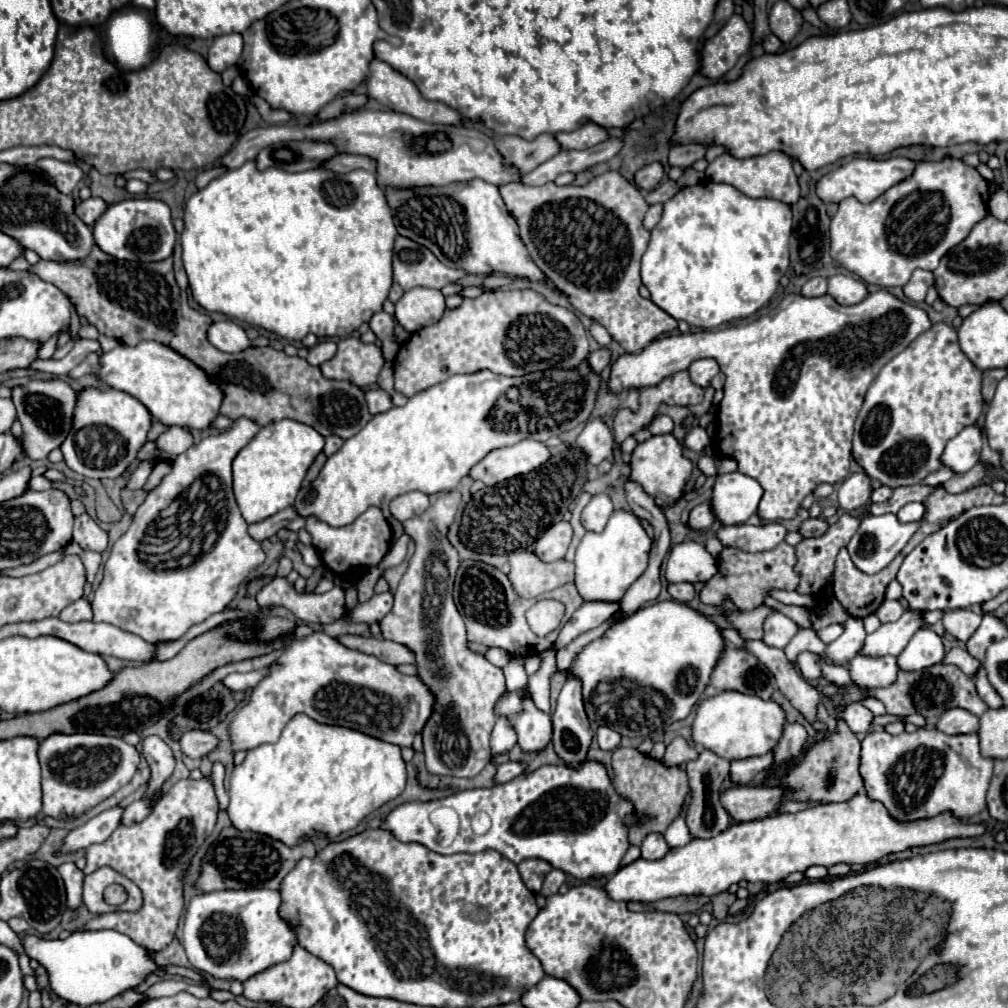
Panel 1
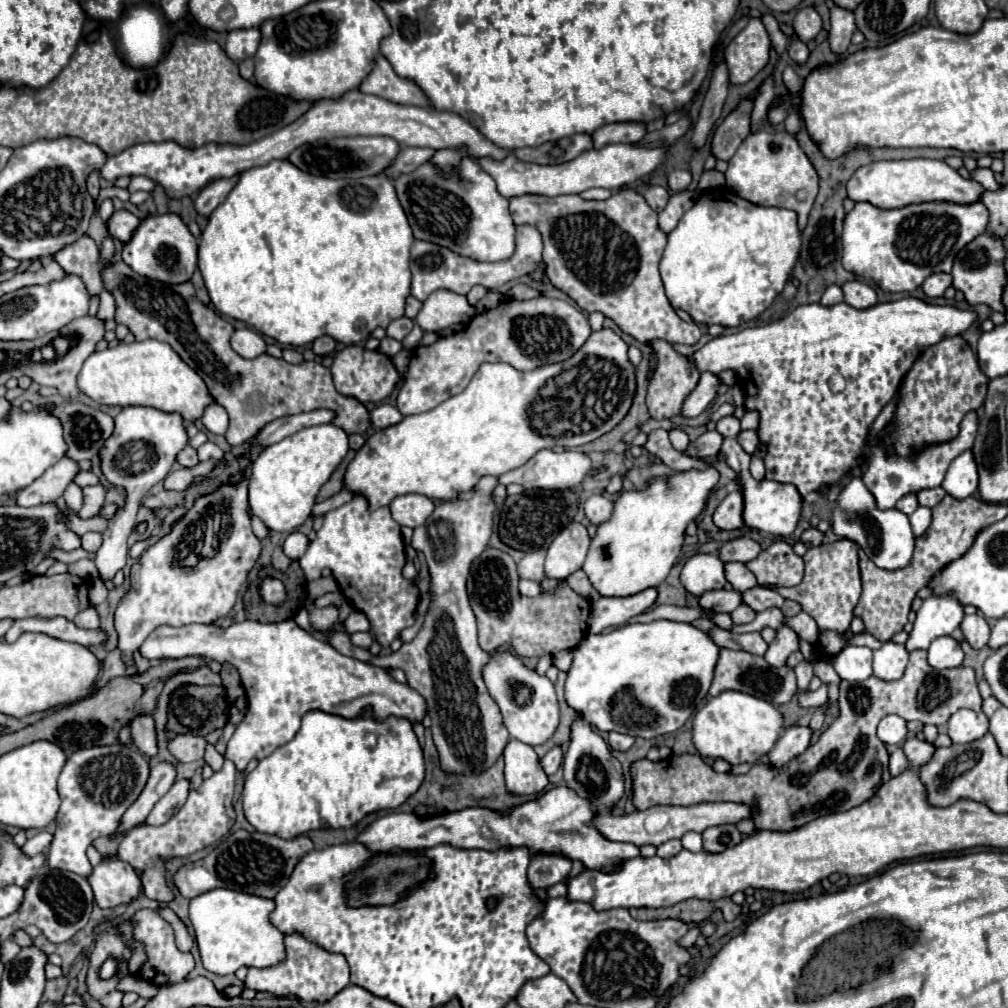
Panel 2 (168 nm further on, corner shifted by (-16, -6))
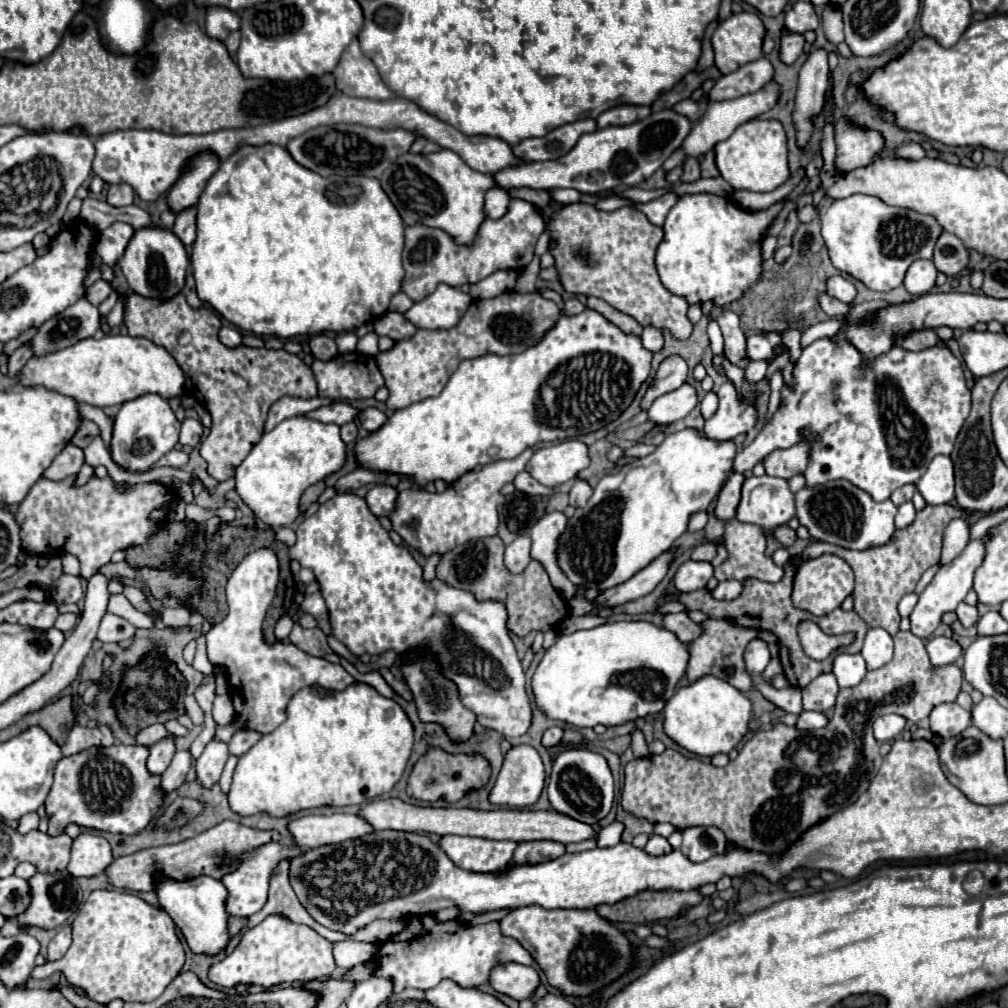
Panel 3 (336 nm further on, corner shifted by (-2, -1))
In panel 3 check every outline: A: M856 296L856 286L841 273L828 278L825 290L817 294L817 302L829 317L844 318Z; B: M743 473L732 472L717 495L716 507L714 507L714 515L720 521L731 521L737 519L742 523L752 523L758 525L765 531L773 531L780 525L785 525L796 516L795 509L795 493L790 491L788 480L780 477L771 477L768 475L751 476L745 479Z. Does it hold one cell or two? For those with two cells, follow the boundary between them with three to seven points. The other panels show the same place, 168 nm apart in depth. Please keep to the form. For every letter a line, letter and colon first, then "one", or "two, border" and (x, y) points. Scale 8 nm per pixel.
A: two, border (824, 291), (837, 298), (850, 304)
B: two, border (745, 479), (740, 487), (739, 501), (735, 508), (735, 518)

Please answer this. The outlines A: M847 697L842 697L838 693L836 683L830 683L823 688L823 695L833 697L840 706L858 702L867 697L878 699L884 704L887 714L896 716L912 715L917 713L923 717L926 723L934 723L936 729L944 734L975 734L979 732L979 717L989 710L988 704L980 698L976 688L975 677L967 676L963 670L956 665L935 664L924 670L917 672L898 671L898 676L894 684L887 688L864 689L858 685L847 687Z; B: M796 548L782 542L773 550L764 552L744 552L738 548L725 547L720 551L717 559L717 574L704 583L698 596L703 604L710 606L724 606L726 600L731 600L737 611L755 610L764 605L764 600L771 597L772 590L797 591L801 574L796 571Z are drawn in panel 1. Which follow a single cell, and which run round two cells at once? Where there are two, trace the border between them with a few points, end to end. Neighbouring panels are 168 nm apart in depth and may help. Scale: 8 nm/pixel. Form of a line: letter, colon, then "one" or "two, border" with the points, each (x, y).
A: two, border (978, 717), (962, 707), (951, 707), (933, 722)
B: one

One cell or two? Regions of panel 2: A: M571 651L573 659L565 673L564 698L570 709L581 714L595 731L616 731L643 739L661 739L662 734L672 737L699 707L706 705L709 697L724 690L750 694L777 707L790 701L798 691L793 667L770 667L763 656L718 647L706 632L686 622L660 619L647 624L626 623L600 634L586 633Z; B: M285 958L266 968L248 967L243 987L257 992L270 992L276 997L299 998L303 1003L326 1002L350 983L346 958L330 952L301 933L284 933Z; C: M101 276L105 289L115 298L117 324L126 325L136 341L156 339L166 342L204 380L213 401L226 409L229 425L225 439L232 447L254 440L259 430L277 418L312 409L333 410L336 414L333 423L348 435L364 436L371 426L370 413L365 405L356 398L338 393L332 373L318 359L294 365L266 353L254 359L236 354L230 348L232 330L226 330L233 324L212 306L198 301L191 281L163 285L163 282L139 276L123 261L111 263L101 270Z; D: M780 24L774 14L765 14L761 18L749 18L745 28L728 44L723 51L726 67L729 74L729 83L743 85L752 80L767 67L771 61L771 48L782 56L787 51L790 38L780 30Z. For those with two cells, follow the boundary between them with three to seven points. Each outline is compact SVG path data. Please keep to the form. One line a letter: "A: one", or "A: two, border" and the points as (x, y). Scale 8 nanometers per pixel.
A: two, border (719, 647), (713, 676), (707, 690), (709, 696)
B: one
C: one
D: two, border (761, 18), (767, 33), (771, 47)

